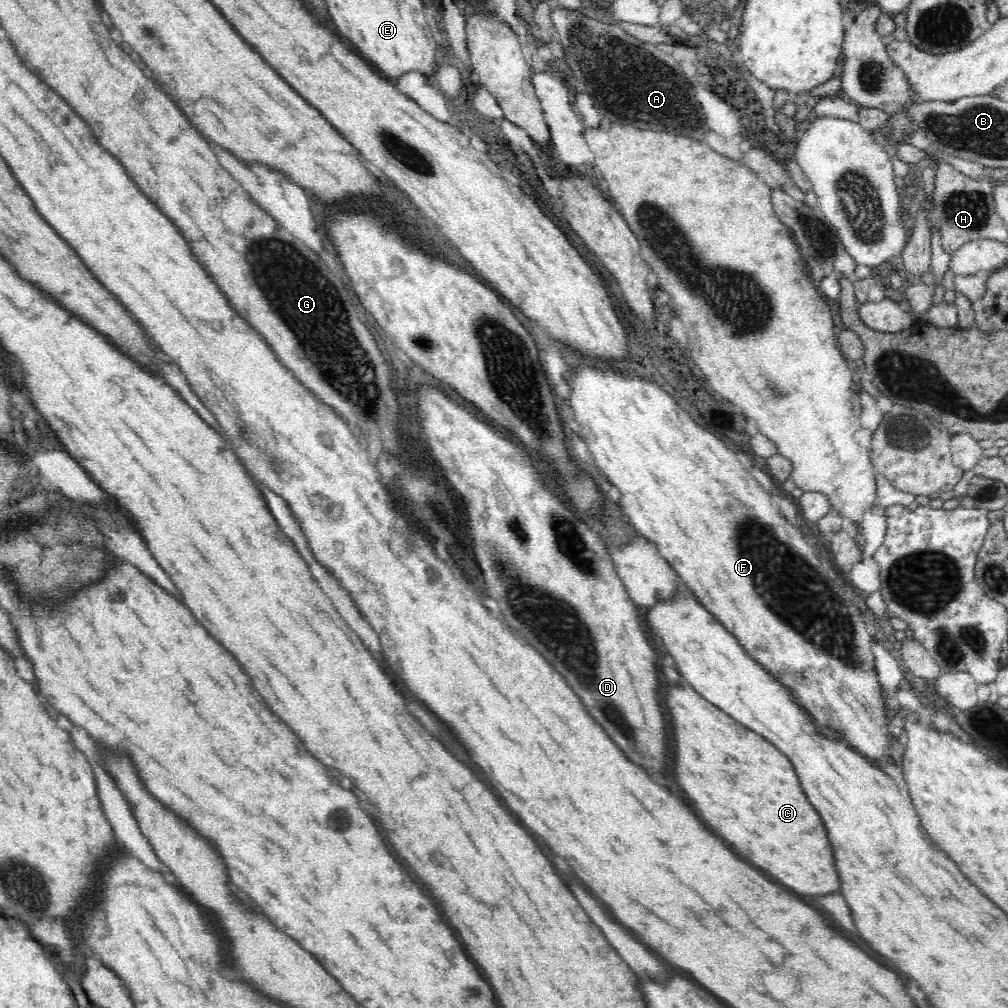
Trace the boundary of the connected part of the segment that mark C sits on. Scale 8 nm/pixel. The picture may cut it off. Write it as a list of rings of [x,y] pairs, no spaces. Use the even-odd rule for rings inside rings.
[[[690,684],[670,685],[663,694],[671,712],[674,738],[674,780],[692,798],[694,808],[714,834],[732,844],[736,854],[770,874],[774,880],[798,894],[819,897],[838,891],[838,872],[834,868],[828,834],[818,812],[806,800],[790,759],[760,734],[740,724],[716,705],[708,702]]]

